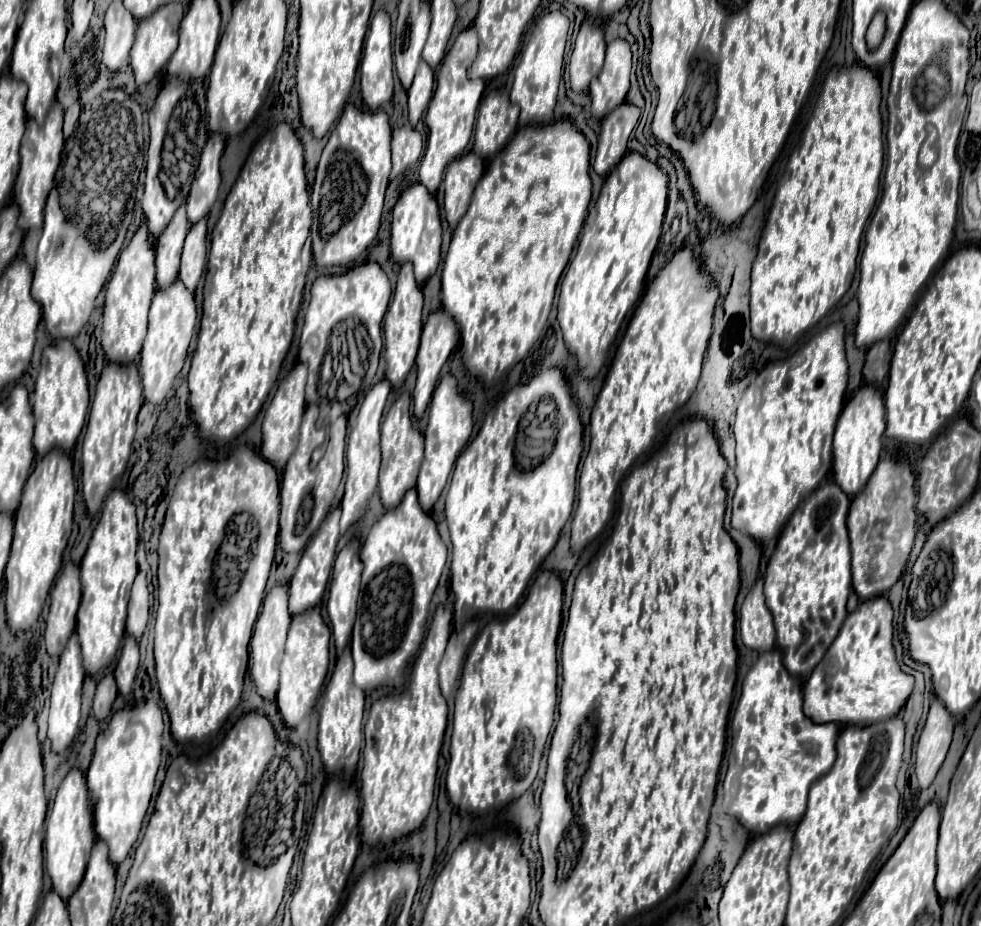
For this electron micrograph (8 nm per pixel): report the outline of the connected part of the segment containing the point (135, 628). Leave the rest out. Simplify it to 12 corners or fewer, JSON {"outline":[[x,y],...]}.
{"outline":[[139,572],[129,600],[127,634],[141,640],[149,590]]}

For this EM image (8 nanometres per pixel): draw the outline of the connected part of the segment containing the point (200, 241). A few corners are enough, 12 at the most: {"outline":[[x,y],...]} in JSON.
{"outline":[[207,220],[191,226],[179,280],[195,292],[207,262]]}

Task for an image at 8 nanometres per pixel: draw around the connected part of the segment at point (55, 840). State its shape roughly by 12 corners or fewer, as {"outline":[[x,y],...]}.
{"outline":[[73,768],[47,818],[45,868],[69,900],[97,840]]}

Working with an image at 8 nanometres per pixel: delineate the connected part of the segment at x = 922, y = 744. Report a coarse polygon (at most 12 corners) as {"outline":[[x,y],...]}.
{"outline":[[943,702],[931,704],[915,774],[927,788],[947,756],[955,728]]}

